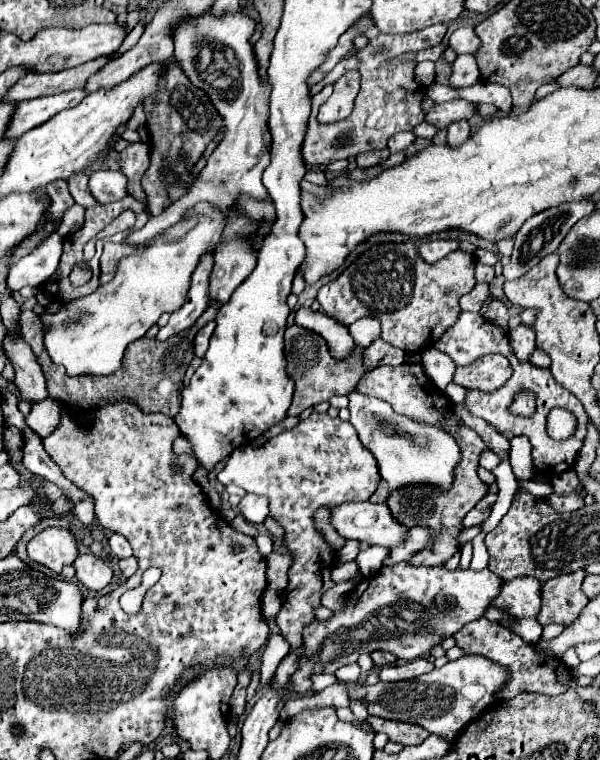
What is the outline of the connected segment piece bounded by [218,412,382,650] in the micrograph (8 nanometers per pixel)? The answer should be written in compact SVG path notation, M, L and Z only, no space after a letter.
M312 412L298 426L280 432L260 448L252 448L250 444L236 448L218 472L218 480L224 486L236 484L246 492L266 496L270 502L270 518L286 532L282 546L292 554L292 566L288 570L288 586L281 594L282 606L276 615L276 624L294 650L302 644L304 628L314 622L313 612L320 606L322 594L336 586L330 578L336 550L316 530L314 514L320 506L332 510L344 502L368 500L382 480L376 460L360 444L350 422Z

